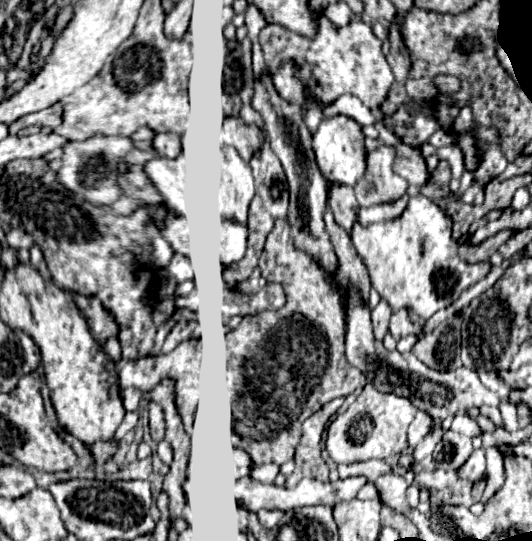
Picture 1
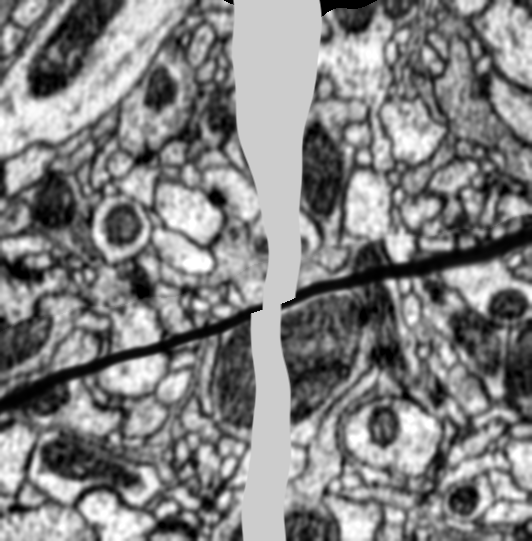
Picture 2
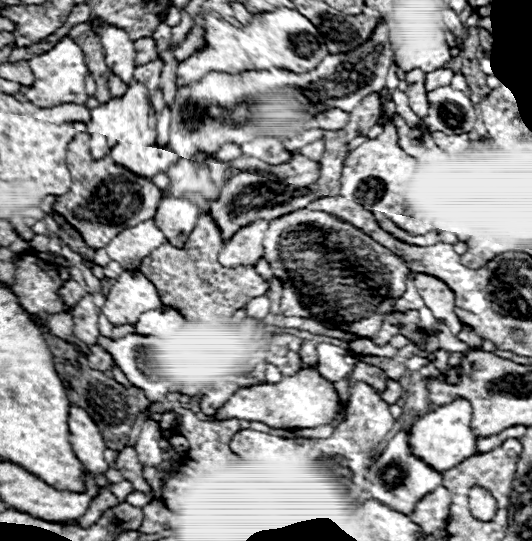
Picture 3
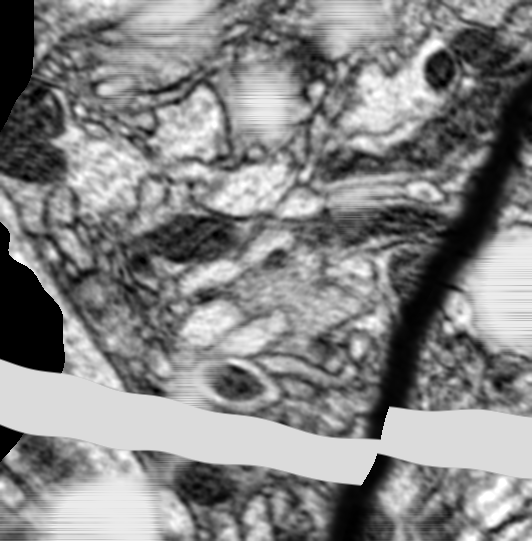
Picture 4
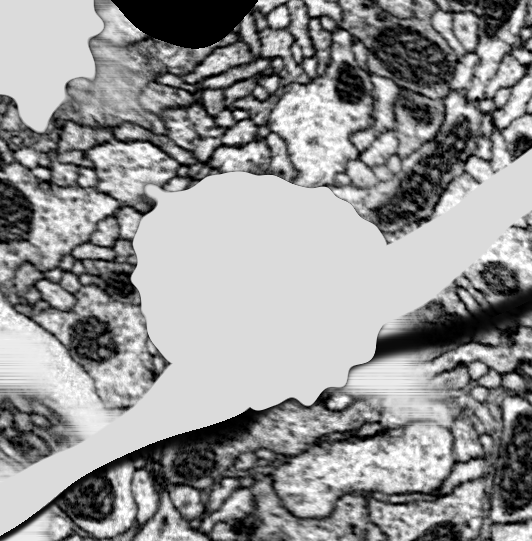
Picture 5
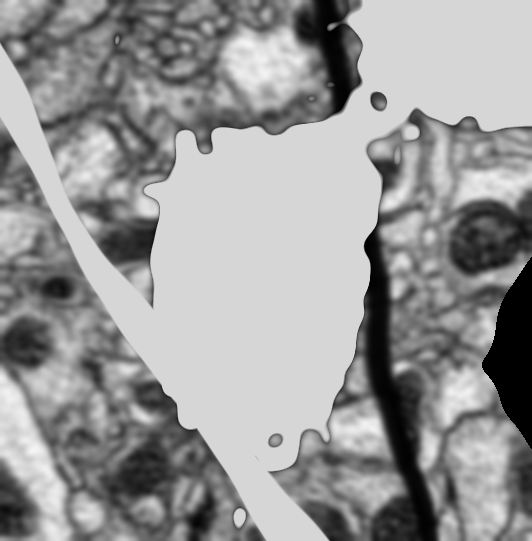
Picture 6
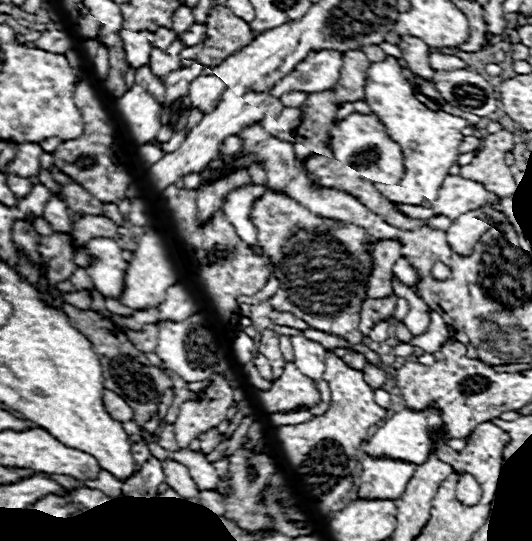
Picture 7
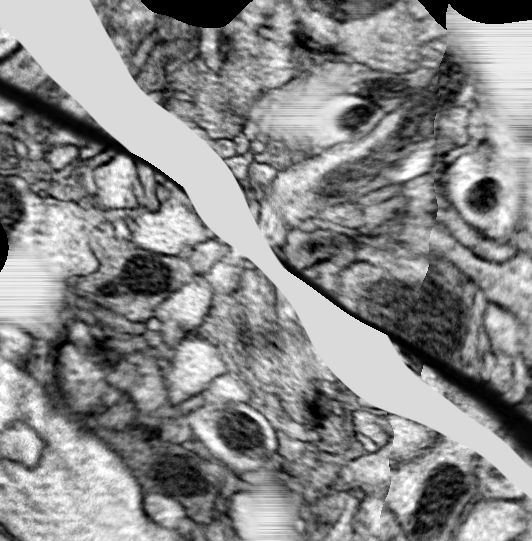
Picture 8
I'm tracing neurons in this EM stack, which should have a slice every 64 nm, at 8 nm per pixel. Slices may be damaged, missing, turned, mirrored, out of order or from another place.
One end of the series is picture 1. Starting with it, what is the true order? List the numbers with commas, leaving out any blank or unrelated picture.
1, 5, 6, 2, 4, 3, 8, 7

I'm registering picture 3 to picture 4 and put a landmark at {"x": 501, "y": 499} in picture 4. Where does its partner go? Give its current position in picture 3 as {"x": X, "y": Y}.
{"x": 463, "y": 433}

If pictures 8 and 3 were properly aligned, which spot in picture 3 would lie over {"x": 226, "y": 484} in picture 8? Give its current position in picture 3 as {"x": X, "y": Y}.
{"x": 139, "y": 414}

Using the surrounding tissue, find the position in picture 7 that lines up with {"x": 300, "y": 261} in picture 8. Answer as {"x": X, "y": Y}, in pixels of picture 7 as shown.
{"x": 213, "y": 186}

